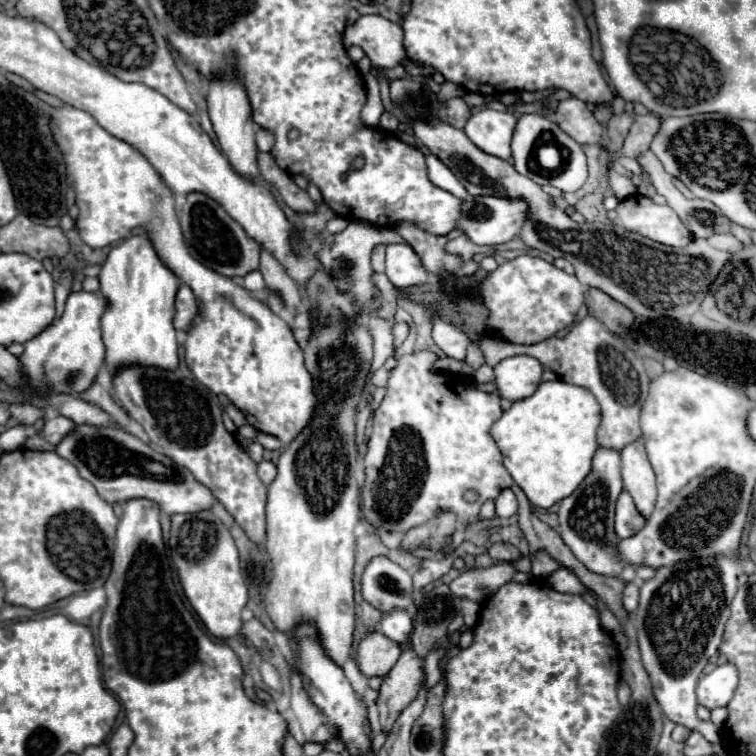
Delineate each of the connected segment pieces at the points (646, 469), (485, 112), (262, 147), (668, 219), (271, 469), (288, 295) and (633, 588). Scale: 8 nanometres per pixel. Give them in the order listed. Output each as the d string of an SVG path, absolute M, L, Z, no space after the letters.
M641 441L629 443L621 451L621 475L625 489L631 493L639 513L643 515L643 519L649 519L655 509L657 487L655 473L651 469L651 463Z
M481 109L471 115L465 125L467 137L485 153L499 159L511 157L511 135L517 119L513 113L503 113L495 109Z
M263 127L257 129L257 147L259 151L271 151L275 145L275 135Z
M643 195L623 199L617 207L617 215L617 223L623 229L649 237L651 241L663 245L685 247L693 239L683 221L669 205L657 205Z
M261 461L261 463L259 463L259 469L257 469L257 473L259 473L261 481L263 481L265 485L269 485L269 483L275 479L275 475L277 475L275 463L273 463L273 461Z
M261 249L261 269L259 271L263 273L267 289L271 289L273 293L279 293L287 307L301 305L301 293L295 281L287 275L285 267L267 249Z
M629 583L623 593L623 605L627 611L635 611L637 603L639 603L639 587L635 583Z

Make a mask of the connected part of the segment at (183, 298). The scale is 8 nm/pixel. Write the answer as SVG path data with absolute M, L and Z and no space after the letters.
M181 285L177 291L177 299L175 299L175 329L189 331L197 313L199 313L199 303L197 303L191 287Z

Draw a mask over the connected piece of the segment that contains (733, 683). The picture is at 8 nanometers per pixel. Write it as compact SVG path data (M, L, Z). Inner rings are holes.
M717 665L711 673L705 673L697 685L697 703L707 709L725 707L737 689L737 669L733 665Z

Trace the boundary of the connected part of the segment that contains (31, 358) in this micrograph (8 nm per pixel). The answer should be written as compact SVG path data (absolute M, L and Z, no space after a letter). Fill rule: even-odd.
M71 293L61 319L47 327L47 331L25 343L25 351L19 361L23 365L25 377L33 387L45 385L49 391L75 395L85 391L93 383L105 359L105 347L101 341L101 317L107 305L109 301L101 293Z

